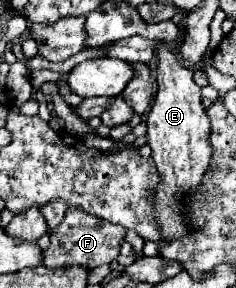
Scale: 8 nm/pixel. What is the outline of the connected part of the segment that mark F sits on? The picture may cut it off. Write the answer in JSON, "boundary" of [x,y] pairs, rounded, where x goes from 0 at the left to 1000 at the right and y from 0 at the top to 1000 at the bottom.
{"boundary":[[[292,715],[267,778],[216,806],[216,854],[182,868],[182,924],[258,931],[284,917],[352,917],[369,931],[411,931],[428,917],[470,917],[504,889],[513,840],[530,833],[534,792],[411,757],[360,733]]]}

